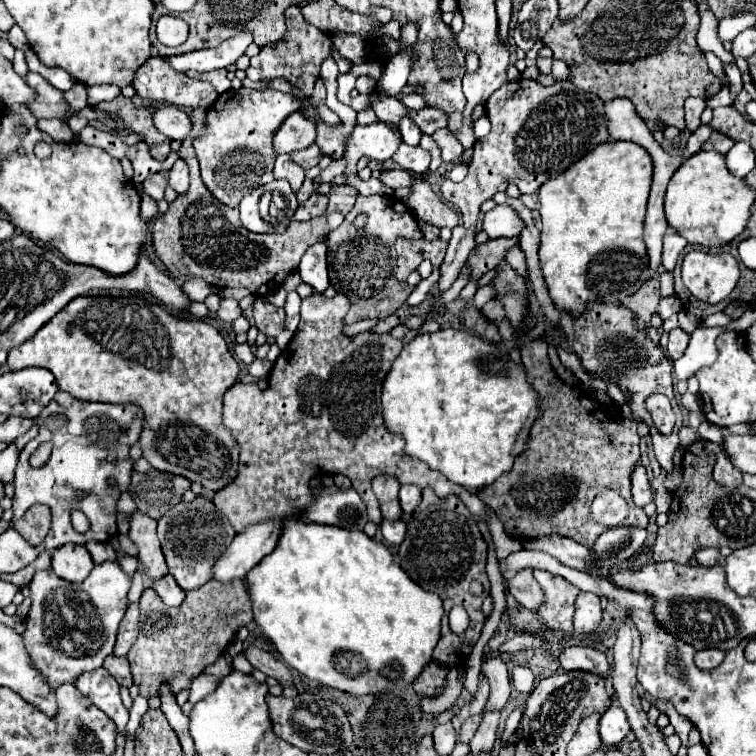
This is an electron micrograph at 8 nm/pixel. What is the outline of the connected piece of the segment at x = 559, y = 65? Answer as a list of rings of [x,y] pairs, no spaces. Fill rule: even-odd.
[[[552,59],[552,77],[557,82],[568,81],[570,78],[570,65],[562,59]]]

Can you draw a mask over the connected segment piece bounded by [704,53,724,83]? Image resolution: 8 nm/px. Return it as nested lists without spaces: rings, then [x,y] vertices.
[[[704,53],[706,55],[706,61],[708,61],[708,67],[710,71],[714,71],[718,75],[718,79],[724,83],[724,69],[722,69],[722,61],[714,55],[714,53]]]

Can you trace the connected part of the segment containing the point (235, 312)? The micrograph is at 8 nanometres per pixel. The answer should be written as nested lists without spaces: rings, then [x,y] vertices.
[[[228,297],[228,299],[222,299],[220,301],[220,309],[218,309],[218,317],[226,323],[232,323],[234,319],[238,319],[242,315],[240,307],[238,307],[238,301]]]

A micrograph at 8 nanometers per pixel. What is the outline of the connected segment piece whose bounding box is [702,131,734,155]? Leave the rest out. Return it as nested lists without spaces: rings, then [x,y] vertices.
[[[714,131],[714,133],[710,135],[710,139],[702,145],[702,149],[714,149],[714,151],[718,151],[718,153],[726,155],[726,153],[728,153],[728,149],[730,149],[732,145],[734,145],[734,141],[732,141],[730,137],[722,135],[720,131]]]

